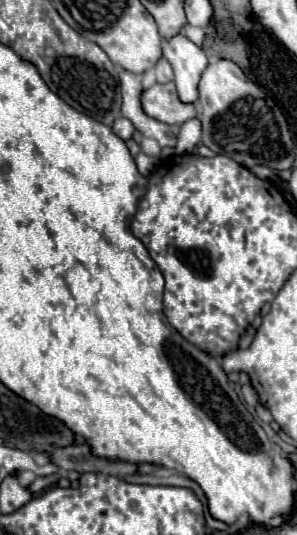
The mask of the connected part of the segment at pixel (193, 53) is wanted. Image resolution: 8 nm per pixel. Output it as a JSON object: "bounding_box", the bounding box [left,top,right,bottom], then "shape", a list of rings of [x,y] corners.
{"bounding_box":[164,34,208,104],"shape":[[[178,34],[164,42],[164,58],[170,62],[174,70],[174,84],[180,102],[186,104],[198,102],[198,82],[202,70],[206,70],[208,66],[204,50],[190,42],[186,36]]]}

